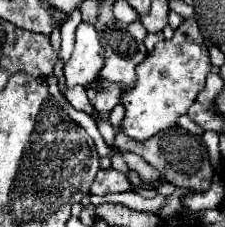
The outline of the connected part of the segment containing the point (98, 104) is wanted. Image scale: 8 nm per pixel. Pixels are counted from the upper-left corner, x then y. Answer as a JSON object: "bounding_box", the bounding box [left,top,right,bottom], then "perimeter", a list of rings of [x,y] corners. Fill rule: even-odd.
{"bounding_box":[86,79,120,121],"perimeter":[[[100,79],[100,83],[102,83],[102,91],[92,91],[92,89],[86,89],[86,91],[88,91],[88,99],[90,99],[94,111],[98,113],[98,119],[108,121],[112,107],[120,99],[120,87],[114,83],[108,83],[104,79]]]}

